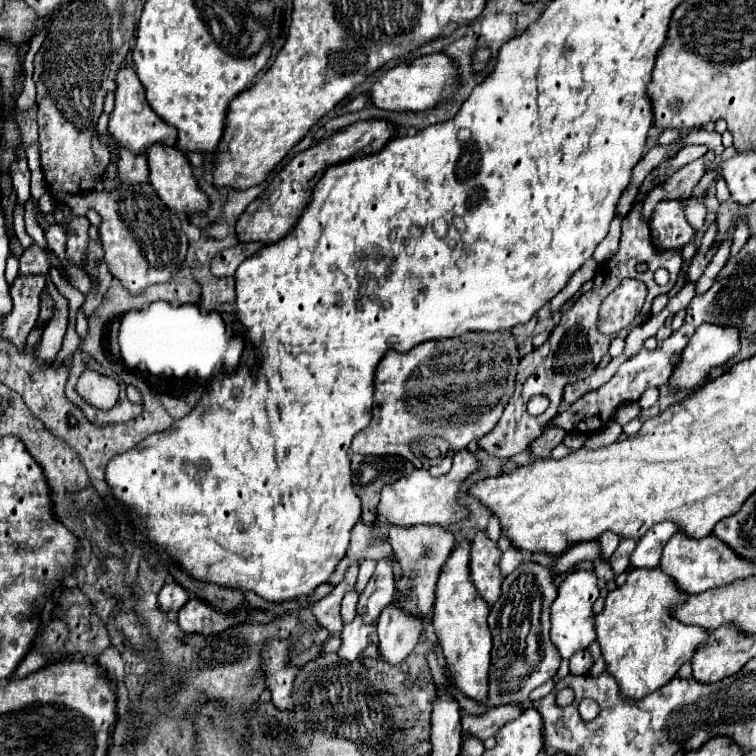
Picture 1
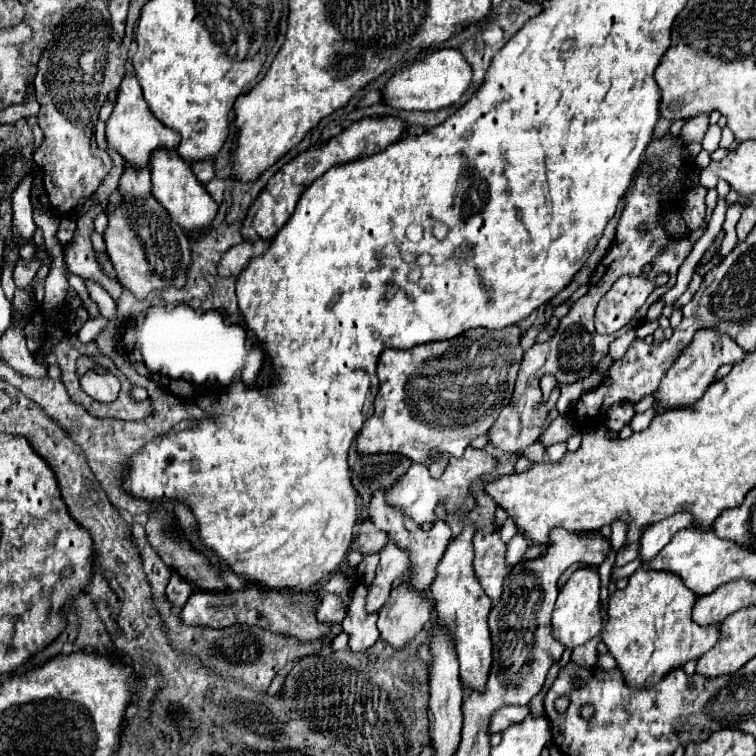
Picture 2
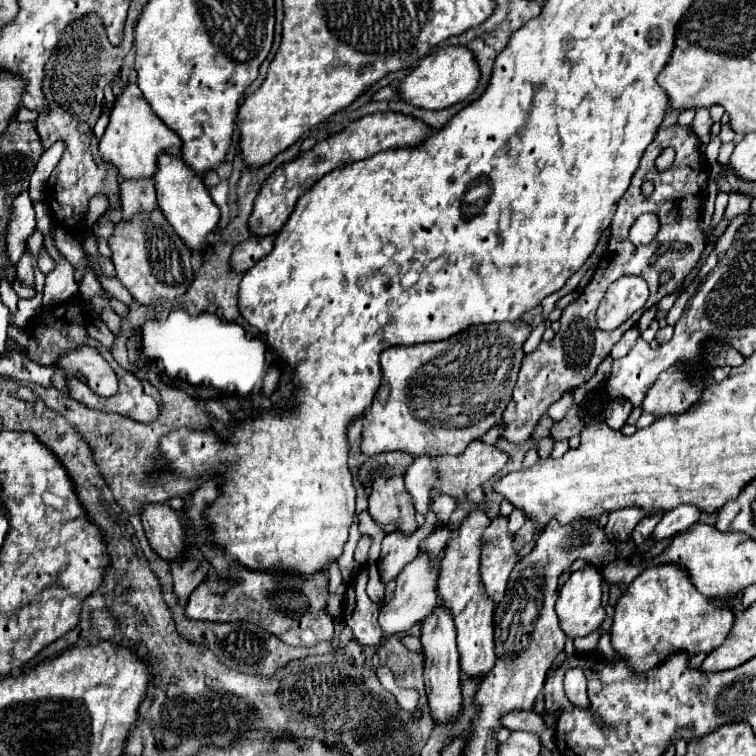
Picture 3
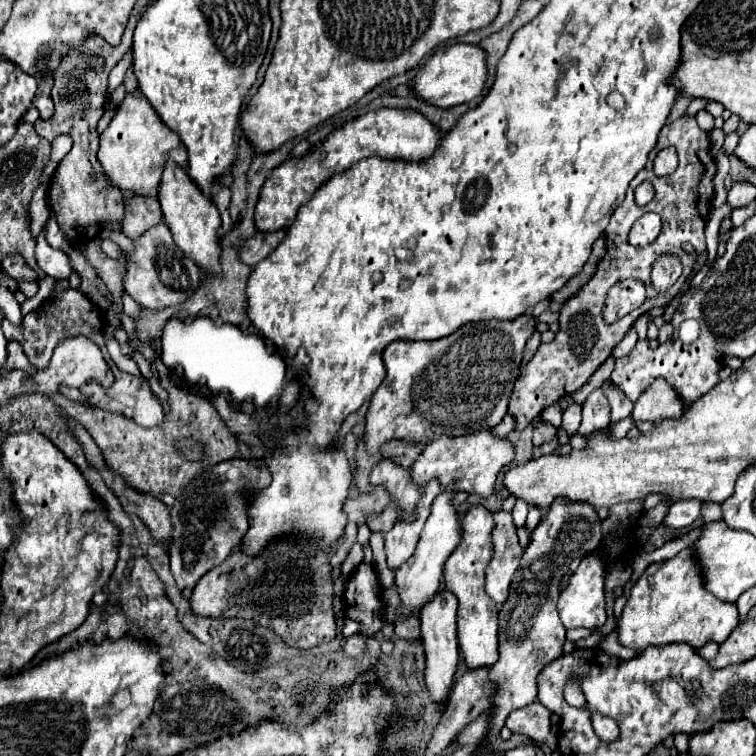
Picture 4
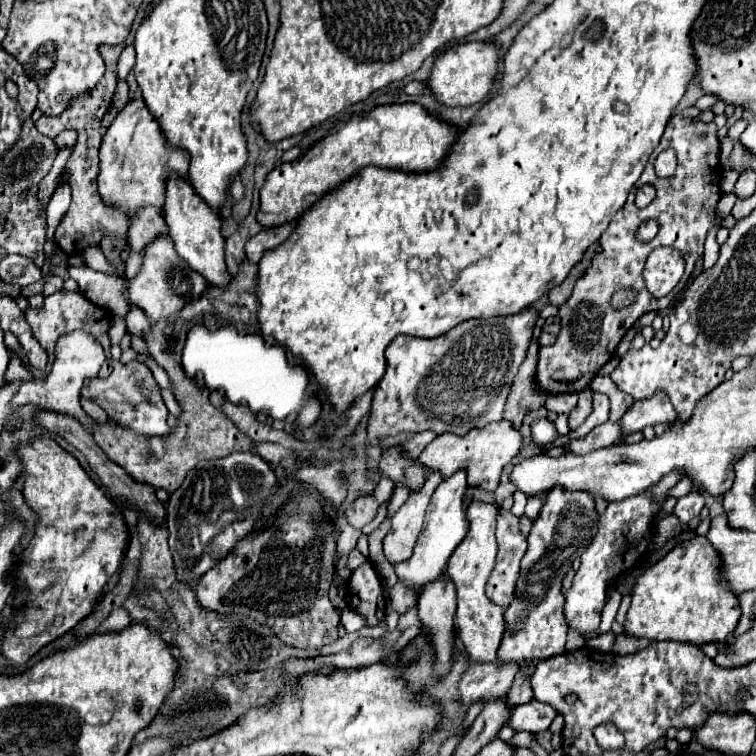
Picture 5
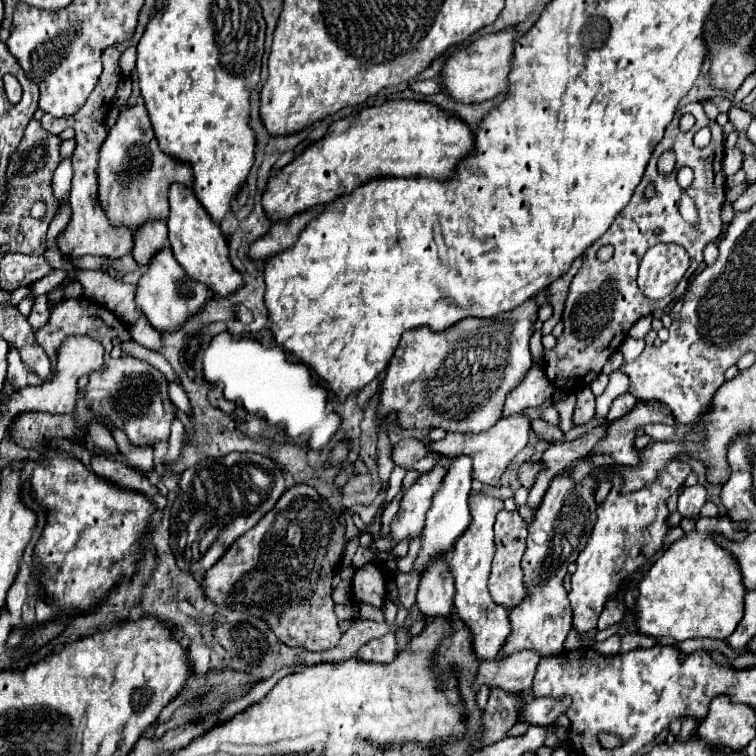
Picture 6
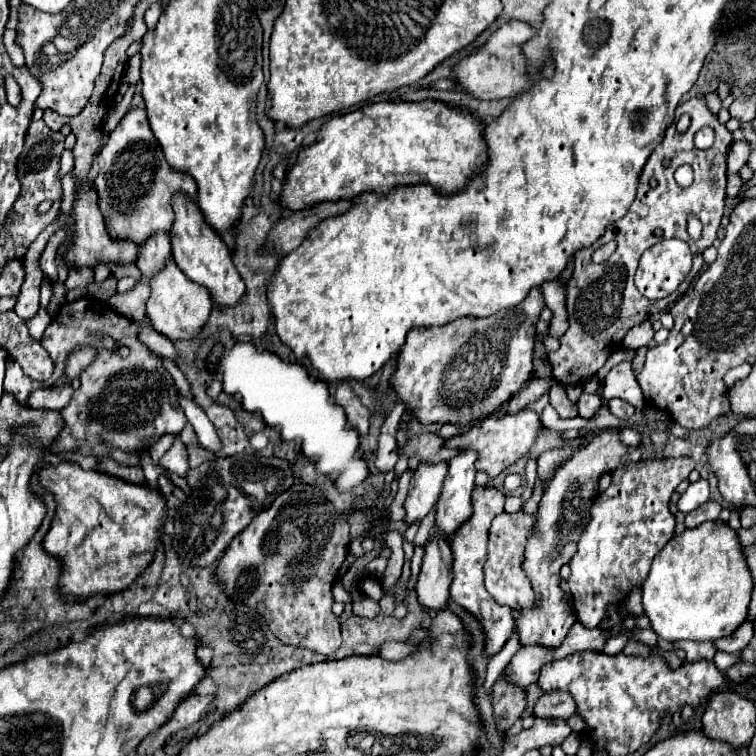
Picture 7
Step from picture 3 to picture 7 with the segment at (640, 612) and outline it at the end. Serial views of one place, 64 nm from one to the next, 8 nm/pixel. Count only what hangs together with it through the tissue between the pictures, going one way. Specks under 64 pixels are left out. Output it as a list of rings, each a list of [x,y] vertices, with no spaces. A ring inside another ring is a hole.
[[[714,520],[704,522],[696,528],[688,528],[684,534],[670,540],[662,552],[654,558],[648,580],[642,584],[642,604],[644,612],[650,618],[652,630],[664,642],[692,640],[692,642],[710,642],[722,636],[730,636],[748,616],[748,604],[752,598],[752,574],[738,540],[736,530],[728,522]]]

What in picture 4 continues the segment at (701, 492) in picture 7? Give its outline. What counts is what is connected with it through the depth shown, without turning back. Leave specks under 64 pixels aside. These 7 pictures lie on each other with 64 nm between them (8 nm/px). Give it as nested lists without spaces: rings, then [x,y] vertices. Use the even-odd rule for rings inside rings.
[[[678,500],[670,506],[664,524],[670,528],[686,528],[700,516],[700,500]]]

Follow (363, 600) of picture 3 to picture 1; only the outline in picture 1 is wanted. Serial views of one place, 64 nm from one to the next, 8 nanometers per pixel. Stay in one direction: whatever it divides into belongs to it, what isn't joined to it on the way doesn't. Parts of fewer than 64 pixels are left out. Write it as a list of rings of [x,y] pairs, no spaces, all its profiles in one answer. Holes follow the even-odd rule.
[[[360,614],[350,624],[344,624],[342,628],[342,648],[338,650],[338,656],[352,662],[360,658],[364,648],[372,642],[372,636],[376,634],[376,622],[366,624]]]

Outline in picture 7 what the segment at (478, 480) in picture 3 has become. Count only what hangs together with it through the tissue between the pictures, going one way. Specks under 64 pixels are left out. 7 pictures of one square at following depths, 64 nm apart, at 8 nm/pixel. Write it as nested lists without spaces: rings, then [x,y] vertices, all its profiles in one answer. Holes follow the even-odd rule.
[[[522,408],[516,414],[506,414],[504,418],[488,418],[478,426],[472,426],[466,434],[452,436],[446,444],[450,448],[464,448],[464,450],[476,450],[478,452],[478,462],[476,468],[488,472],[490,478],[496,478],[500,472],[510,468],[516,460],[524,458],[530,448],[536,444],[536,438],[544,430],[540,416],[532,408]]]

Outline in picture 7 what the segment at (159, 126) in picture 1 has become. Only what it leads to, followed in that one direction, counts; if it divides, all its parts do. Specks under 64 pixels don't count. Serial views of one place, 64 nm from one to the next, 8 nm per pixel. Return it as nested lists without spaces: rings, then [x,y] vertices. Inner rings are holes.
[[[140,108],[130,110],[116,130],[110,132],[96,164],[98,174],[92,184],[98,194],[98,206],[104,214],[106,230],[114,240],[130,240],[136,246],[144,246],[154,232],[170,232],[174,224],[172,198],[182,192],[190,200],[196,200],[198,194],[192,176],[170,170],[162,148],[148,126],[146,110]]]

